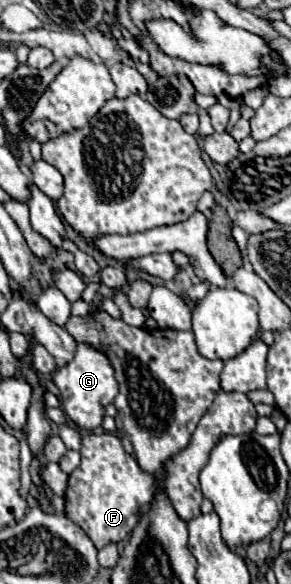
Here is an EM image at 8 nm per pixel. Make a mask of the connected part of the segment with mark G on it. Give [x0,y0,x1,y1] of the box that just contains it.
[52,344,118,430]

